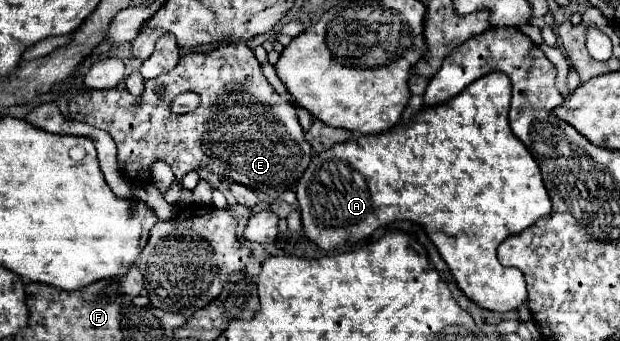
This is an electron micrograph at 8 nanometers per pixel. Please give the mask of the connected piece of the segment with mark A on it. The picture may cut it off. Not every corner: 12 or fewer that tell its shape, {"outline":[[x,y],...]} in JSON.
{"outline":[[501,71],[313,157],[321,249],[427,227],[459,289],[515,311],[497,247],[551,213]]}

